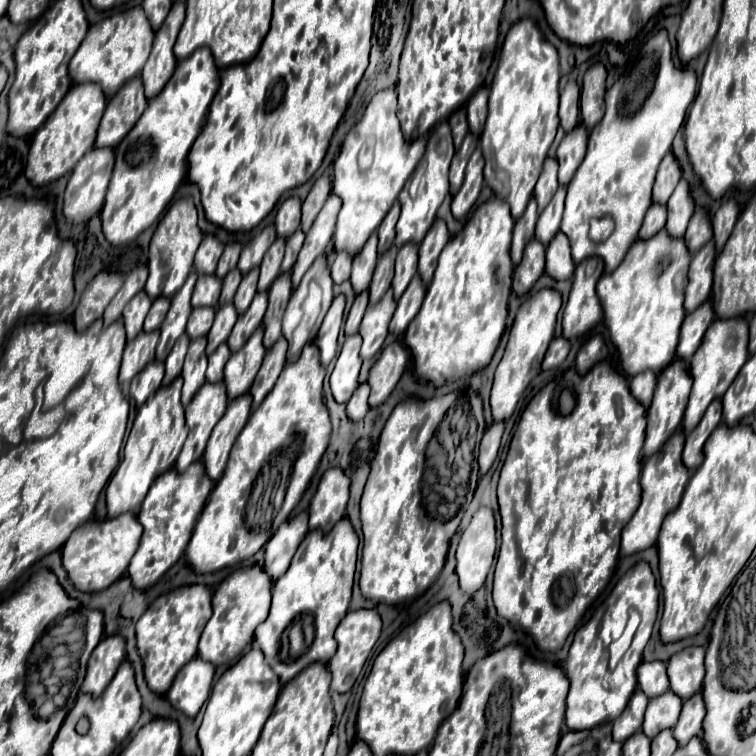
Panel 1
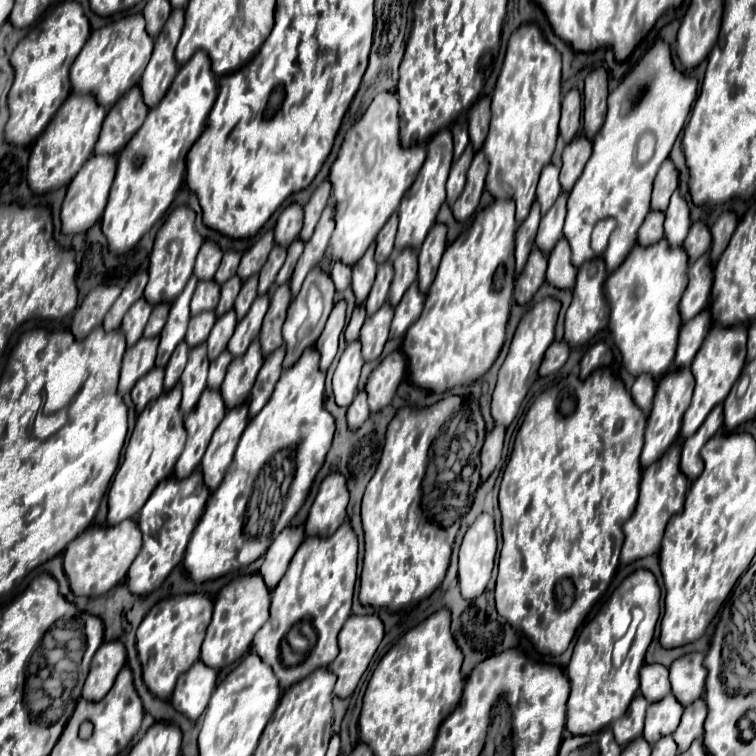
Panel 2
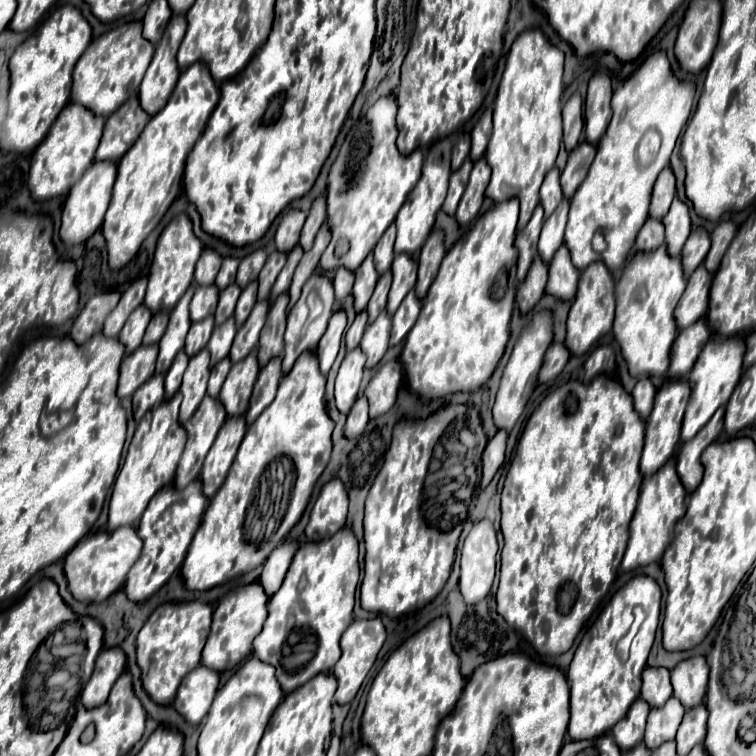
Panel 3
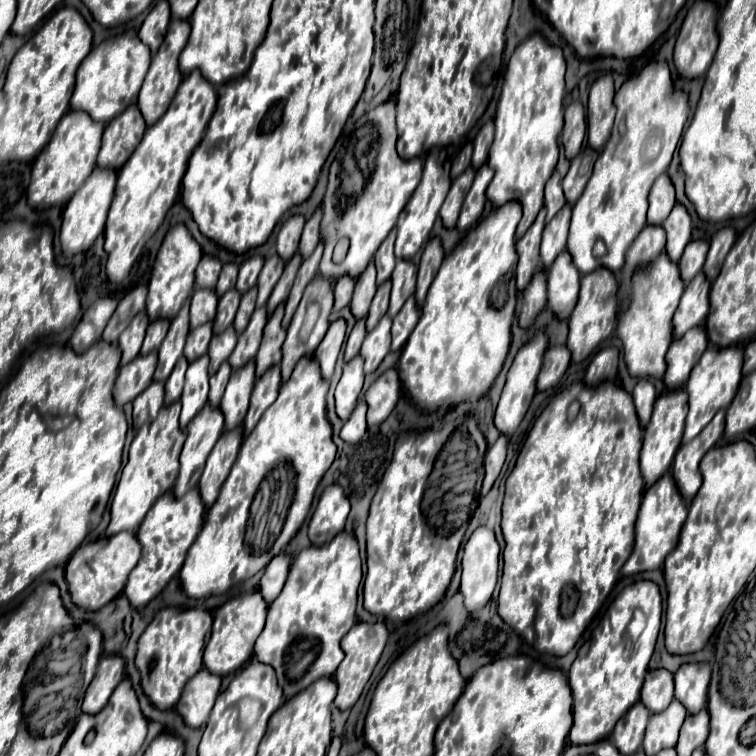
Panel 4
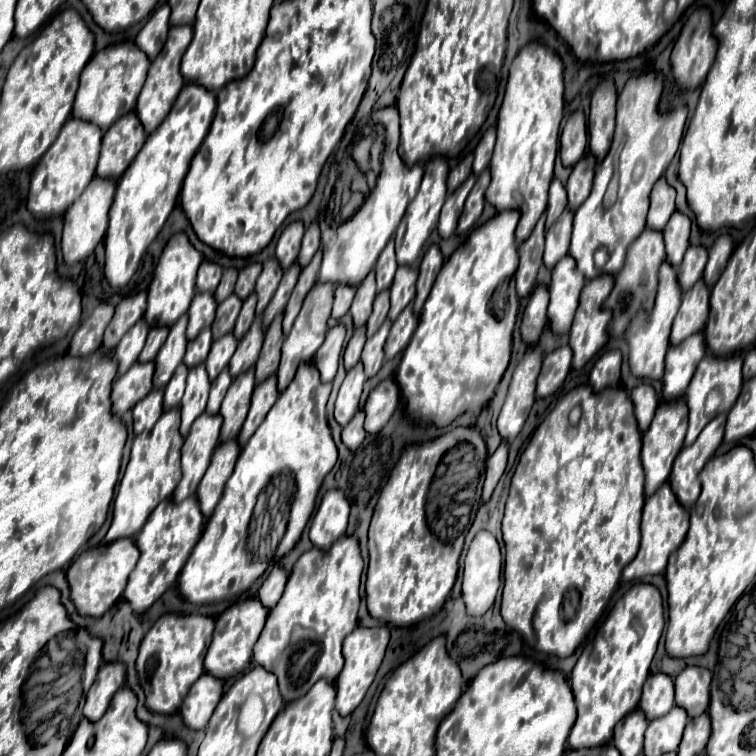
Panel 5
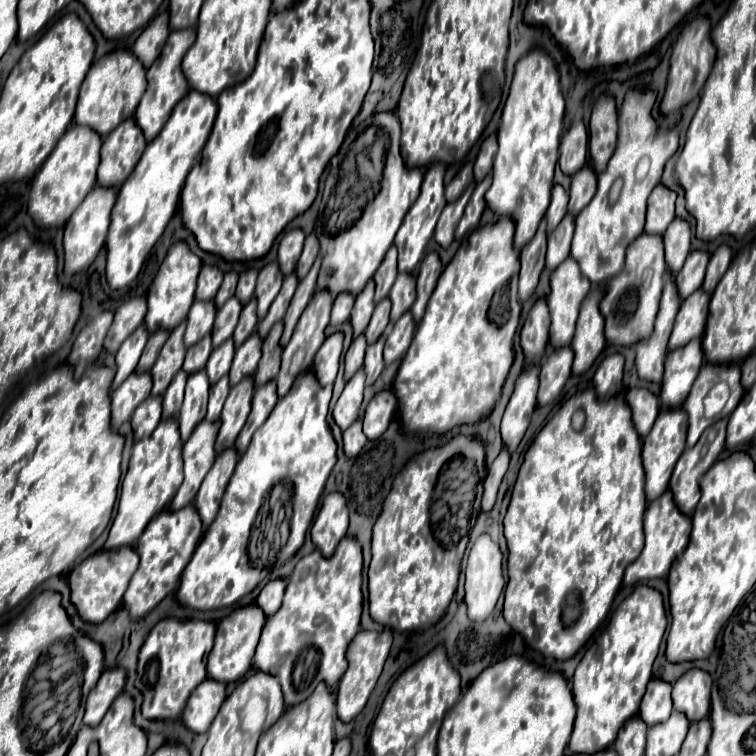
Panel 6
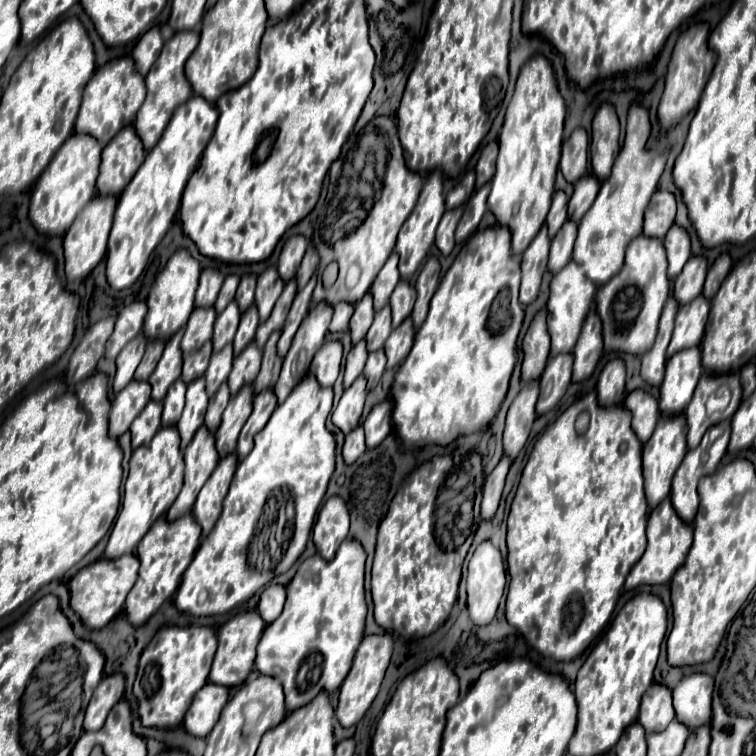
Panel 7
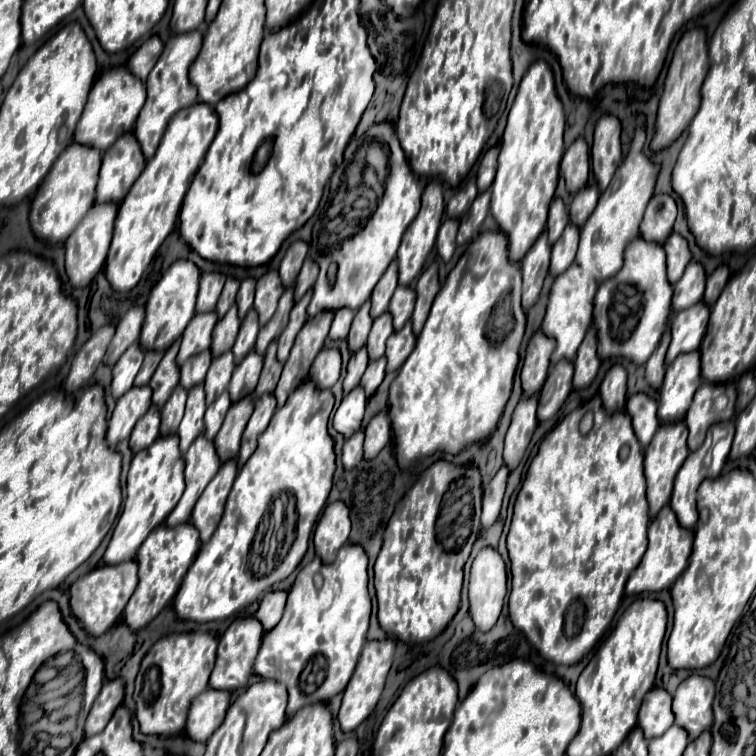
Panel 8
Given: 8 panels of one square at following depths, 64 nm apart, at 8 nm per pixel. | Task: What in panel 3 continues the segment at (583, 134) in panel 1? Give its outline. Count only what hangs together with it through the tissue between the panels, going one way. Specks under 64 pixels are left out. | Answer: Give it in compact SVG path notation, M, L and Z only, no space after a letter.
M582 142L580 148L576 148L576 152L570 152L568 164L566 164L566 168L562 172L562 178L560 178L564 196L568 200L574 196L578 186L588 176L588 168L590 168L594 156L596 156L596 148L592 144L588 144L588 142Z

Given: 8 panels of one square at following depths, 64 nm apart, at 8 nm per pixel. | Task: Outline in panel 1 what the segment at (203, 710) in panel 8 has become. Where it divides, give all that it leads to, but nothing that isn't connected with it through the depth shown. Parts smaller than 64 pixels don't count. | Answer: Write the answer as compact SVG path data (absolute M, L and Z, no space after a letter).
M200 658L192 660L192 664L186 664L178 672L166 698L170 700L170 704L176 710L194 718L210 696L214 672L216 672L216 668L212 664L208 664Z

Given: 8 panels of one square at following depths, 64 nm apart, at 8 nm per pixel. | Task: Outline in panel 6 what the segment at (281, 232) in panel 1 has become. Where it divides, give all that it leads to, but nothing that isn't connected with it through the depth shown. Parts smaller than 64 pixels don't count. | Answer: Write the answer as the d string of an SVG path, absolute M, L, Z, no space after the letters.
M290 230L284 234L284 238L280 240L278 246L278 264L280 264L280 272L284 276L292 274L296 268L296 262L302 254L302 246L304 246L304 232L302 230Z

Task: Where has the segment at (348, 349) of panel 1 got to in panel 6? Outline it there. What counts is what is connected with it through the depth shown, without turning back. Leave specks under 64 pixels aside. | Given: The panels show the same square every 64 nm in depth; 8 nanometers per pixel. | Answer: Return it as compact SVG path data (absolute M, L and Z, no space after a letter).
M358 370L354 374L354 378L346 384L342 396L338 398L334 410L332 410L332 418L334 422L340 426L340 430L346 430L348 426L352 426L358 416L360 416L360 404L362 404L362 392L364 392L364 370Z

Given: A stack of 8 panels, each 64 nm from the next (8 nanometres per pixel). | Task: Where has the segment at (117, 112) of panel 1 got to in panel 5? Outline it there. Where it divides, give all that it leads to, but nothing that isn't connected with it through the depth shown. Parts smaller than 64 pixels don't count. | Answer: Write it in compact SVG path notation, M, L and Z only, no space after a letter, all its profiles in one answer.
M134 112L122 116L104 134L96 176L120 180L146 142L146 132Z

